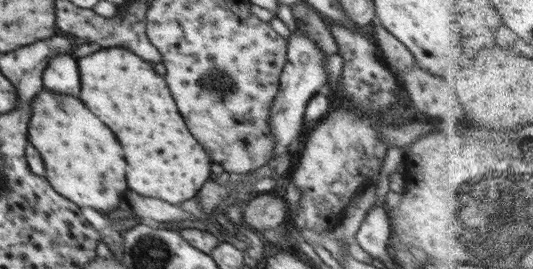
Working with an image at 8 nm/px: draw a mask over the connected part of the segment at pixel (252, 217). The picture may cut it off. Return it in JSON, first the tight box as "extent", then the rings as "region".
{"extent":[244,194,288,230],"region":[[[257,194],[252,196],[244,206],[244,224],[250,224],[256,230],[282,229],[287,220],[288,204],[272,195]]]}

